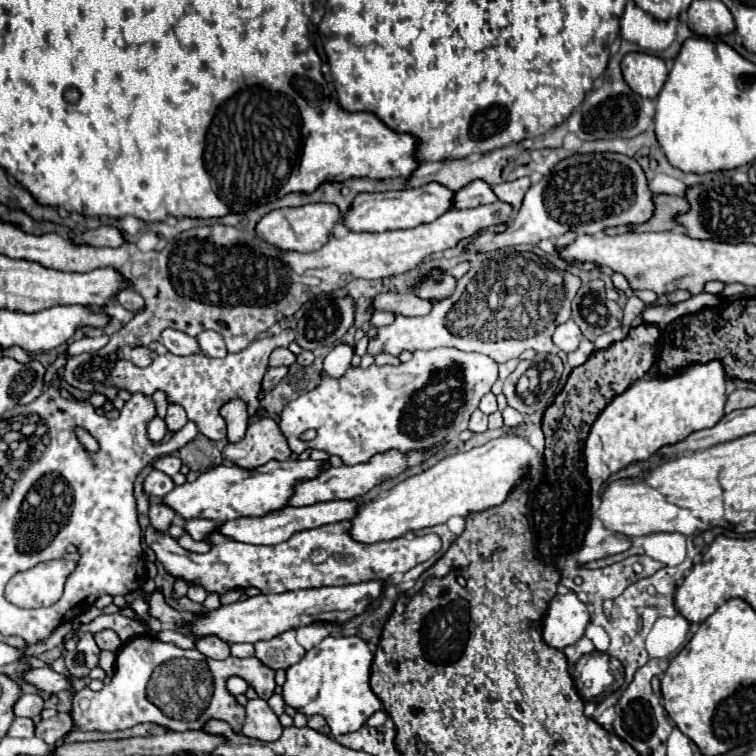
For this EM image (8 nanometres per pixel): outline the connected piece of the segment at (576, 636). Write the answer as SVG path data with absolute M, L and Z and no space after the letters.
M573 591L555 595L543 621L543 639L555 649L565 649L583 637L587 625L589 609Z

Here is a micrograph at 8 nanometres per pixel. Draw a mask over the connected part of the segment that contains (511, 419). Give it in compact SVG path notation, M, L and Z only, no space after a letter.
M507 407L507 409L503 411L503 419L505 419L505 425L507 425L507 427L517 427L517 425L521 425L523 415L521 415L519 411L515 411L513 407Z

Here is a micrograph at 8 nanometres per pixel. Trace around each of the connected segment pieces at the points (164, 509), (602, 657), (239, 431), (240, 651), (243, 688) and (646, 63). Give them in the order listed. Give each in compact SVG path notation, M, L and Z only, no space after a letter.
M151 501L149 503L149 521L151 521L151 527L155 527L155 529L159 529L163 533L167 533L167 527L175 519L175 515L177 513L169 505L165 505L161 501Z
M601 651L583 655L575 667L575 687L585 701L601 701L601 695L609 693L623 673L623 665L615 657Z
M233 399L221 407L221 415L227 419L227 441L235 443L243 439L247 423L249 423L247 403L241 399Z
M231 643L229 647L231 647L231 655L233 657L241 657L241 659L253 657L253 653L255 653L255 649L253 649L251 643Z
M233 675L233 677L227 679L227 691L229 691L231 695L247 693L247 689L249 689L249 685L247 685L245 679L241 679L241 677L237 677L237 675Z
M641 51L627 53L621 61L621 69L627 85L635 93L649 99L659 95L659 87L663 87L667 79L665 61L651 53L641 53Z

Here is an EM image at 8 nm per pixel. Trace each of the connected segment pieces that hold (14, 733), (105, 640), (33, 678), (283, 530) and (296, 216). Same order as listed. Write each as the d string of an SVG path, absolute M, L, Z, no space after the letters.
M17 717L13 725L9 727L9 737L33 737L35 735L35 723L27 717Z
M111 629L99 631L97 635L93 635L93 639L95 639L95 643L97 643L101 649L107 649L107 651L111 651L111 653L117 653L119 647L123 645L123 641L121 641L121 639L117 637L117 633L111 631Z
M45 667L45 669L31 669L25 673L25 679L33 685L37 685L39 689L43 691L49 691L49 693L59 693L59 691L67 691L71 689L71 679L53 671L51 667Z
M333 499L333 501L321 501L321 503L313 503L313 505L303 505L303 507L281 507L275 509L263 517L239 517L233 521L223 523L223 527L219 529L219 533L235 539L235 541L243 541L243 543L255 543L255 545L275 545L281 543L283 539L289 539L295 531L305 531L311 527L321 527L327 523L337 523L339 519L353 519L357 515L359 503L355 499Z
M329 203L285 207L285 209L273 209L267 215L263 215L257 221L255 229L263 237L263 241L267 241L269 245L275 245L277 249L309 253L309 251L317 251L319 247L323 247L323 243L327 243L327 239L331 237L333 225L339 221L339 215L343 213Z

